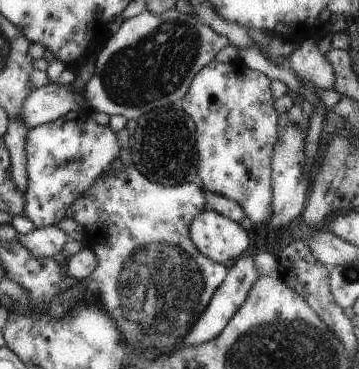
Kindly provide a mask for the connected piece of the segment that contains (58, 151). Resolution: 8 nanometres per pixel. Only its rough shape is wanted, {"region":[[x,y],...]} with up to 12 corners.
{"region":[[83,108],[30,129],[23,217],[56,224],[121,155]]}

